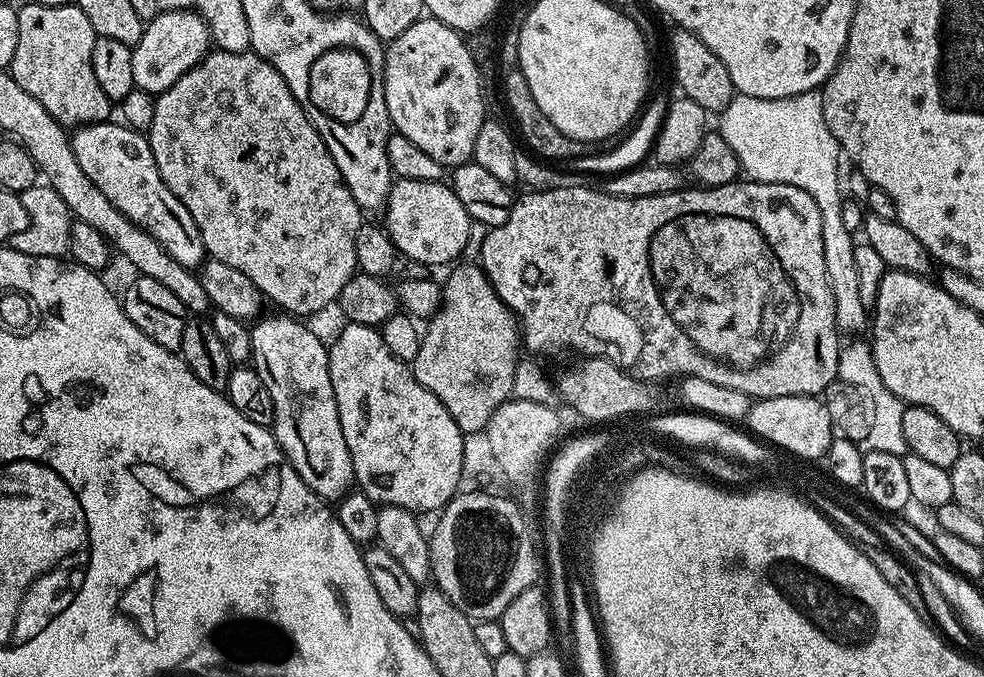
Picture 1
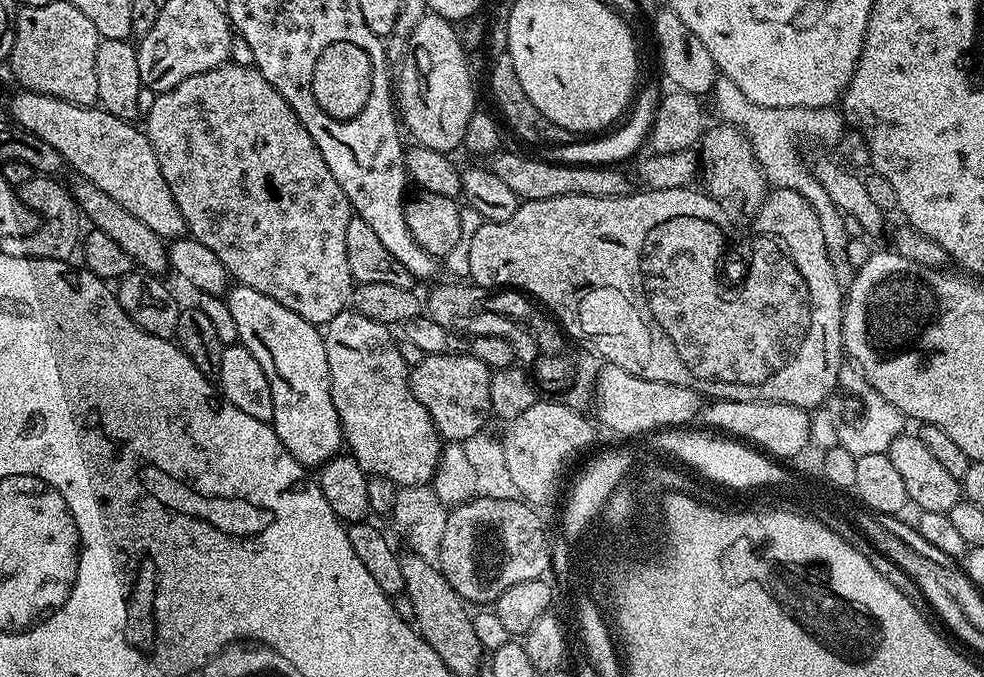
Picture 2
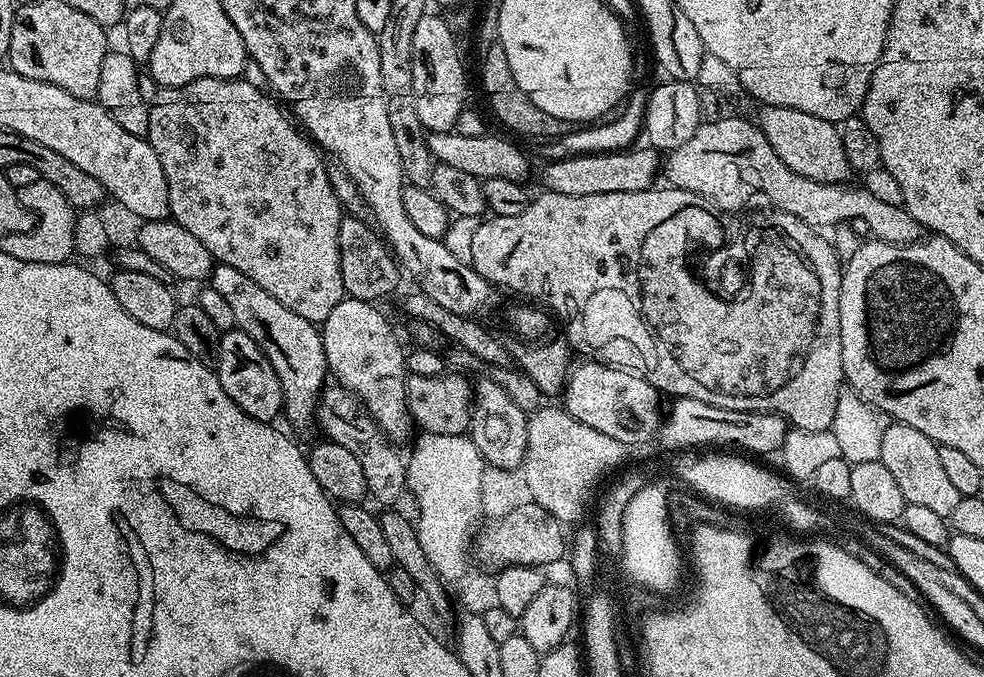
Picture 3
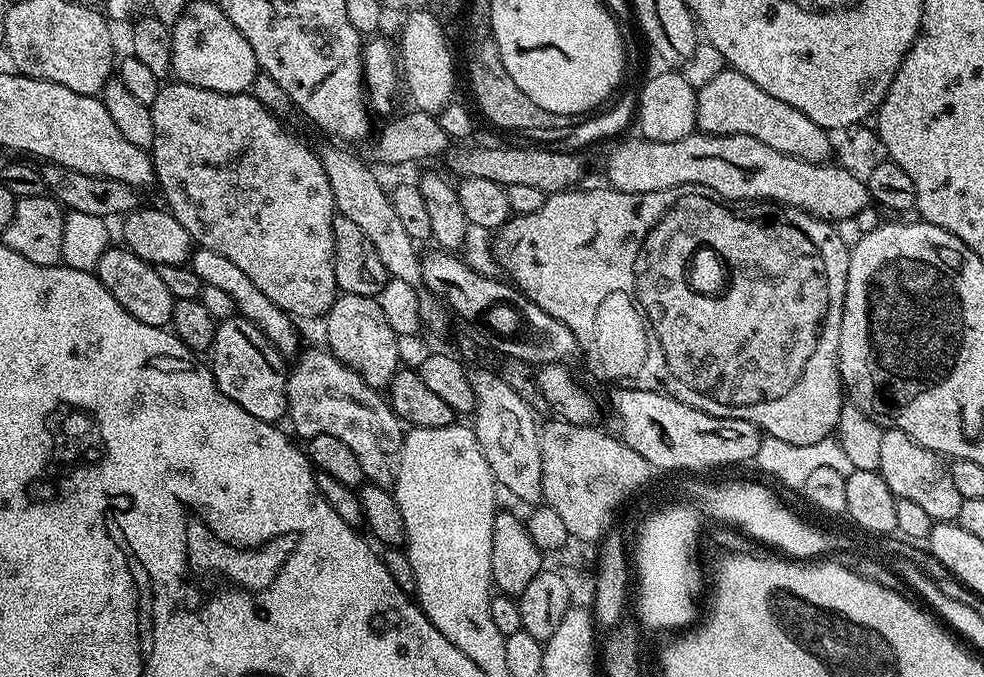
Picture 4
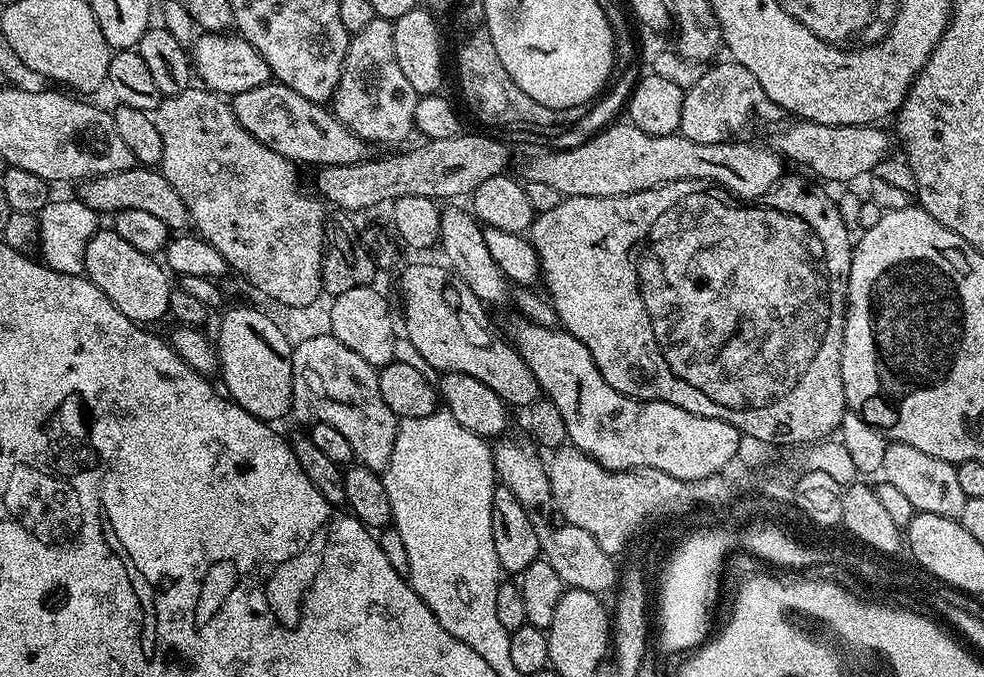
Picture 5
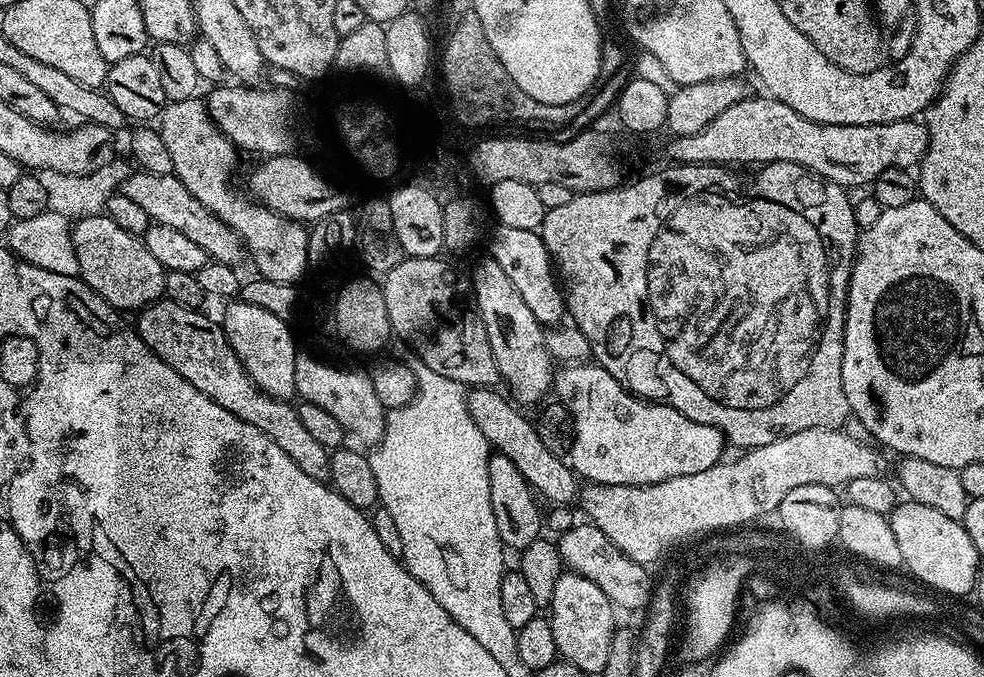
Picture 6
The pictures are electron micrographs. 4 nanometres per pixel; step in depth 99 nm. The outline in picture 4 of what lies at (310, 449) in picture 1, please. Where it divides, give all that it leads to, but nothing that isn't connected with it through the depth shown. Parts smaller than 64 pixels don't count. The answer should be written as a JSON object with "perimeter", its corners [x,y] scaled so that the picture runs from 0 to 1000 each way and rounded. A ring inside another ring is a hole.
{"perimeter":[[[200,365],[194,377],[193,394],[197,405],[201,405],[204,421],[230,428],[230,434],[238,440],[241,462],[258,476],[258,482],[262,482],[262,487],[266,487],[266,493],[270,493],[270,499],[278,505],[278,511],[289,527],[297,529],[302,524],[307,496],[305,490],[301,492],[301,484],[297,480],[300,479],[298,468],[283,452],[278,452],[278,446],[274,446],[274,440],[270,440],[270,434],[266,434],[266,428],[262,428],[262,422],[258,422],[258,417],[254,417],[254,411],[250,411],[250,405],[246,405],[246,399],[238,393],[238,387],[234,387],[234,381],[226,381],[226,375],[217,375],[217,369]]]}

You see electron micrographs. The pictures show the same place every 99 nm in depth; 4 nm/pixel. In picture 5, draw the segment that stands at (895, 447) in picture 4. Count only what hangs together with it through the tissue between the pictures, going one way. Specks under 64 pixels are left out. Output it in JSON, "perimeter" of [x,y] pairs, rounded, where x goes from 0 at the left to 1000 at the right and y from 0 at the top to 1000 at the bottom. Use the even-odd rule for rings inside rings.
{"perimeter":[[[909,650],[900,659],[900,678],[896,682],[894,697],[900,713],[911,719],[932,756],[953,759],[957,765],[966,768],[976,767],[984,737],[982,730],[978,730],[972,687],[957,677],[949,677],[937,665],[932,665],[929,659],[921,659],[921,653]]]}

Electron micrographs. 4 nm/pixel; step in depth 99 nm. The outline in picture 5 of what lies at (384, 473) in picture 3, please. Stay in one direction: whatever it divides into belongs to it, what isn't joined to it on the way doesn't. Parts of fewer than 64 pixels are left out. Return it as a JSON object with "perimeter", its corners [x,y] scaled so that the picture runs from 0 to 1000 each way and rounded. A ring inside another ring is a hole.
{"perimeter":[[[332,495],[318,501],[298,513],[297,516],[297,607],[298,616],[305,620],[313,620],[322,626],[334,626],[339,629],[356,653],[356,665],[359,675],[365,684],[371,685],[376,694],[389,699],[396,682],[396,671],[400,671],[400,653],[402,651],[402,634],[404,617],[388,594],[388,576],[384,576],[384,558],[386,551],[372,529],[360,523],[356,511],[348,511],[339,495]]]}

